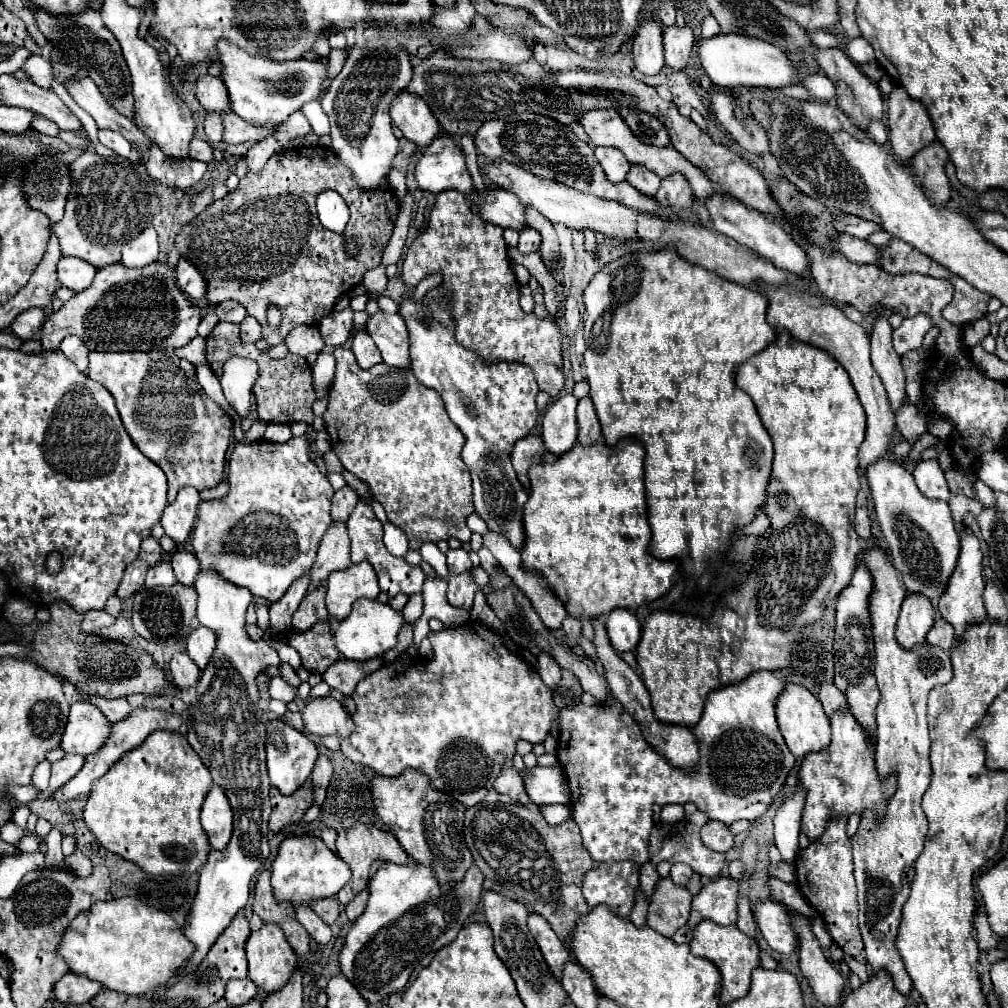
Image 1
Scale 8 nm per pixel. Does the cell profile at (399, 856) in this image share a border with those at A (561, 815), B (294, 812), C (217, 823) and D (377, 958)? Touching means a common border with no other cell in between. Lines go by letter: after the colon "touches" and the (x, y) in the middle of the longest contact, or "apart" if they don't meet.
A: apart
B: apart
C: apart
D: touches (398, 864)

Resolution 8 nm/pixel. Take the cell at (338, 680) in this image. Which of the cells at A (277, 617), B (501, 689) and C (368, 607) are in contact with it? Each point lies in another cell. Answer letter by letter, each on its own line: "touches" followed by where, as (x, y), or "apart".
A: apart
B: touches (365, 677)
C: touches (360, 660)

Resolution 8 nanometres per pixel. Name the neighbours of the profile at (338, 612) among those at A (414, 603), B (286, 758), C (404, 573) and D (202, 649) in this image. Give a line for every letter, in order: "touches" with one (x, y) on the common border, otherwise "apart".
A: apart
B: apart
C: touches (373, 570)
D: apart

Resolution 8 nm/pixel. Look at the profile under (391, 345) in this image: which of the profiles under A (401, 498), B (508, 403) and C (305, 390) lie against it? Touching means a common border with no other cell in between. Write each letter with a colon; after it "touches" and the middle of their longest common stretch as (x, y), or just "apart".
A: touches (394, 366)
B: touches (408, 337)
C: apart

